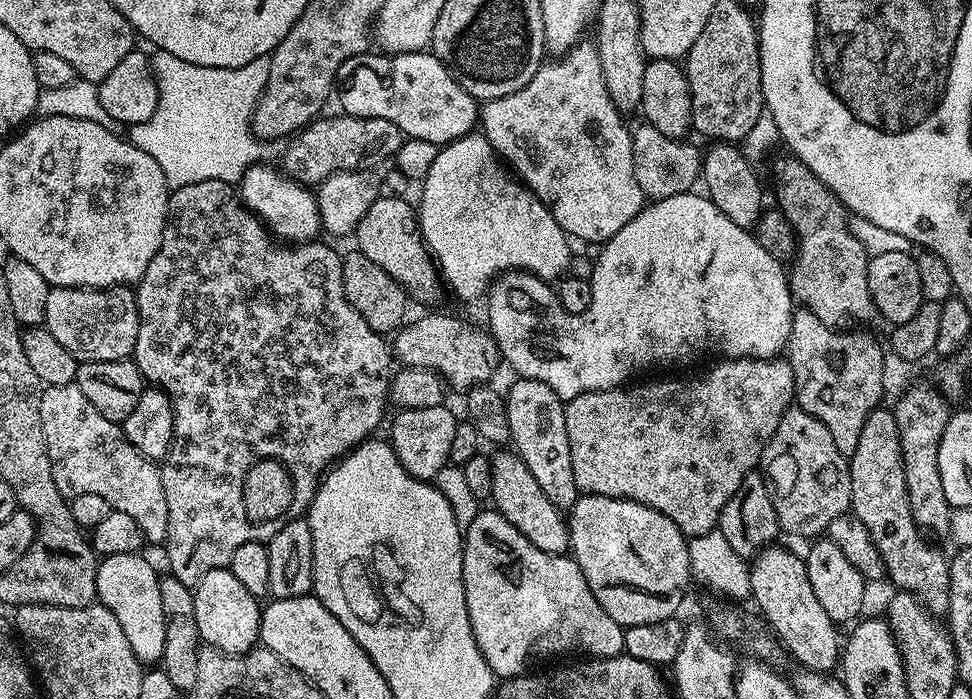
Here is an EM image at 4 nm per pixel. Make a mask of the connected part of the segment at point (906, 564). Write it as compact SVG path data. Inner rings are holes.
M891 407L876 408L866 418L866 426L862 426L862 438L858 438L858 450L854 450L854 454L849 459L848 469L852 491L850 511L852 515L859 518L862 526L866 526L874 546L878 546L887 579L889 581L892 579L899 591L908 592L915 600L920 601L933 617L947 617L950 606L950 560L947 555L944 557L934 545L924 541L925 533L910 514L910 498L906 494L906 474L902 466L898 422L896 413Z

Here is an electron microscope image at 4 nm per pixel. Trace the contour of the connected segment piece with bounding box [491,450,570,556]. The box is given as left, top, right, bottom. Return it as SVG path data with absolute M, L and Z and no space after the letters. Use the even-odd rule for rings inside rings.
M500 450L497 452L500 453L491 457L494 470L494 490L491 503L494 505L495 511L500 512L502 518L506 518L506 522L510 522L510 526L514 526L522 534L526 534L526 538L530 538L530 542L534 542L534 546L538 546L538 550L555 556L567 553L570 548L568 522L562 515L561 509L556 508L554 502L550 502L550 498L546 498L542 486L538 486L534 474L530 474L526 462L522 462L522 458L516 455L515 451Z

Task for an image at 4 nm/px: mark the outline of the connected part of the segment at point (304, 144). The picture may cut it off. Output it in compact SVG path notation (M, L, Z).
M337 114L333 120L324 120L317 118L312 123L300 129L295 138L287 141L288 149L284 152L284 164L282 168L293 180L297 180L305 186L318 186L330 174L335 172L355 172L357 169L372 170L375 164L380 164L383 160L391 161L396 152L404 145L406 139L404 133L400 132L394 122L385 120L385 118L362 118L352 117L345 114Z

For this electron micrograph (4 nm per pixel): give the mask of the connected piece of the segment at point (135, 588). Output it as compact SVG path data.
M131 552L103 557L96 565L96 598L118 618L130 641L130 650L134 650L141 665L152 666L159 662L162 646L166 646L166 618L162 614L160 576L144 554Z

